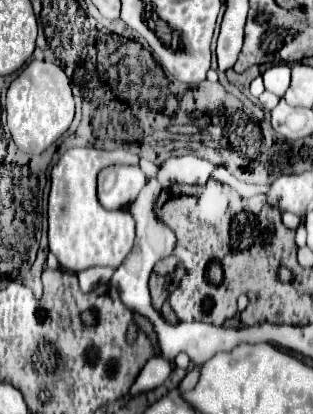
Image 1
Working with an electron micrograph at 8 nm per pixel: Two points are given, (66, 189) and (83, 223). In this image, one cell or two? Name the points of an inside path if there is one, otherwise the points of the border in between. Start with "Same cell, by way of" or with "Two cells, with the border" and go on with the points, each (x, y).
Same cell, by way of (72, 205)

